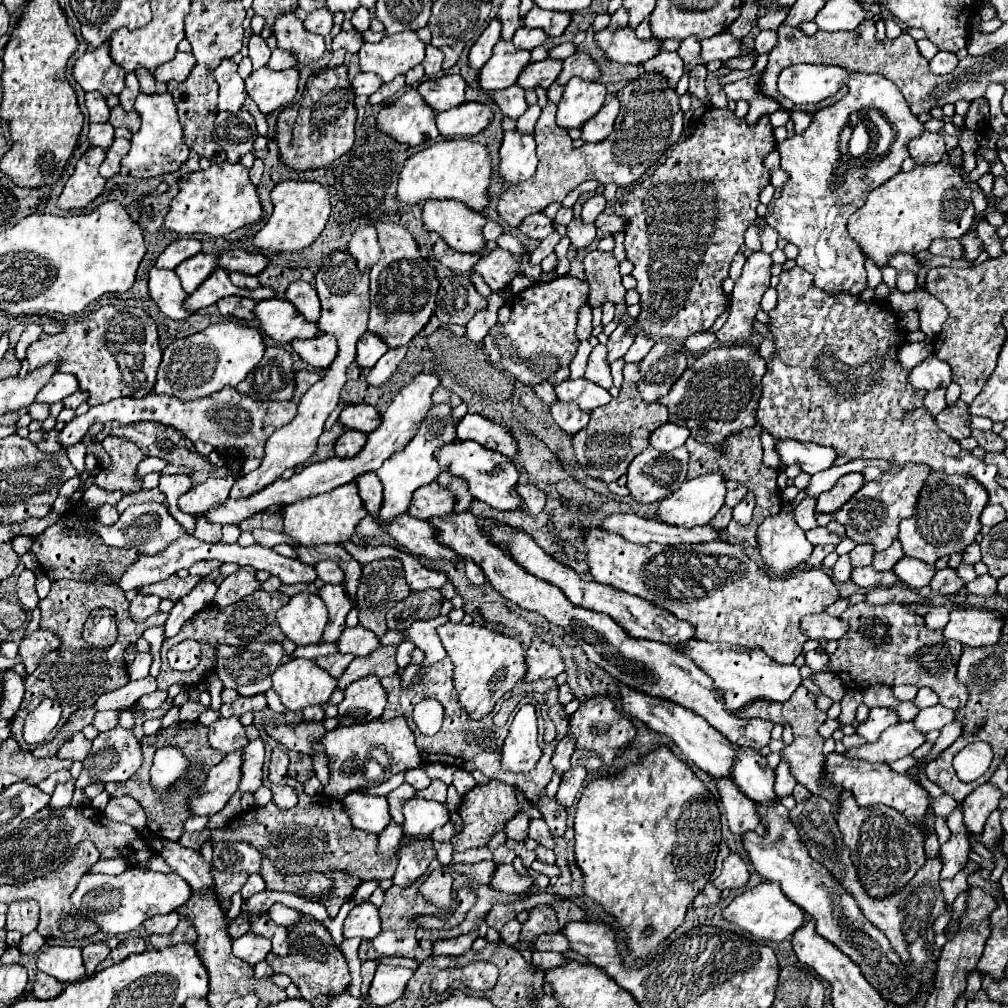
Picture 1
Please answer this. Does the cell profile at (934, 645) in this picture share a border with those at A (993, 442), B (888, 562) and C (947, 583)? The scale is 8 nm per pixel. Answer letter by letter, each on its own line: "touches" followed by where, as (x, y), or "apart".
A: apart
B: apart
C: apart

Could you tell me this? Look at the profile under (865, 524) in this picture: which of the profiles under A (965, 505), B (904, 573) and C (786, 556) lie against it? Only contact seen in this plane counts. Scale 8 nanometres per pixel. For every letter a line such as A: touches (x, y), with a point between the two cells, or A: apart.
A: touches (915, 507)
B: apart
C: apart

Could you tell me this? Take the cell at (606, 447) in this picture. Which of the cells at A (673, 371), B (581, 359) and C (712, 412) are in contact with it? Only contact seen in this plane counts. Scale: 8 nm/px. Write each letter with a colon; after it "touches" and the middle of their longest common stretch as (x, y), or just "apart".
A: touches (639, 391)
B: apart
C: touches (667, 409)

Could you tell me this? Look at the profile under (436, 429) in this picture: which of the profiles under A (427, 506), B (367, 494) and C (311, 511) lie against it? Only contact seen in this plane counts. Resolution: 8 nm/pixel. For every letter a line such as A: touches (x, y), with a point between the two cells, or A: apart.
A: touches (415, 491)
B: touches (382, 494)
C: touches (360, 520)

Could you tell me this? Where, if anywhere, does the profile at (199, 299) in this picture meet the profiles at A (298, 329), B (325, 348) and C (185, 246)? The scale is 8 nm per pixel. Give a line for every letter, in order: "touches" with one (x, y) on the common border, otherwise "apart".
A: touches (265, 298)
B: apart
C: apart

